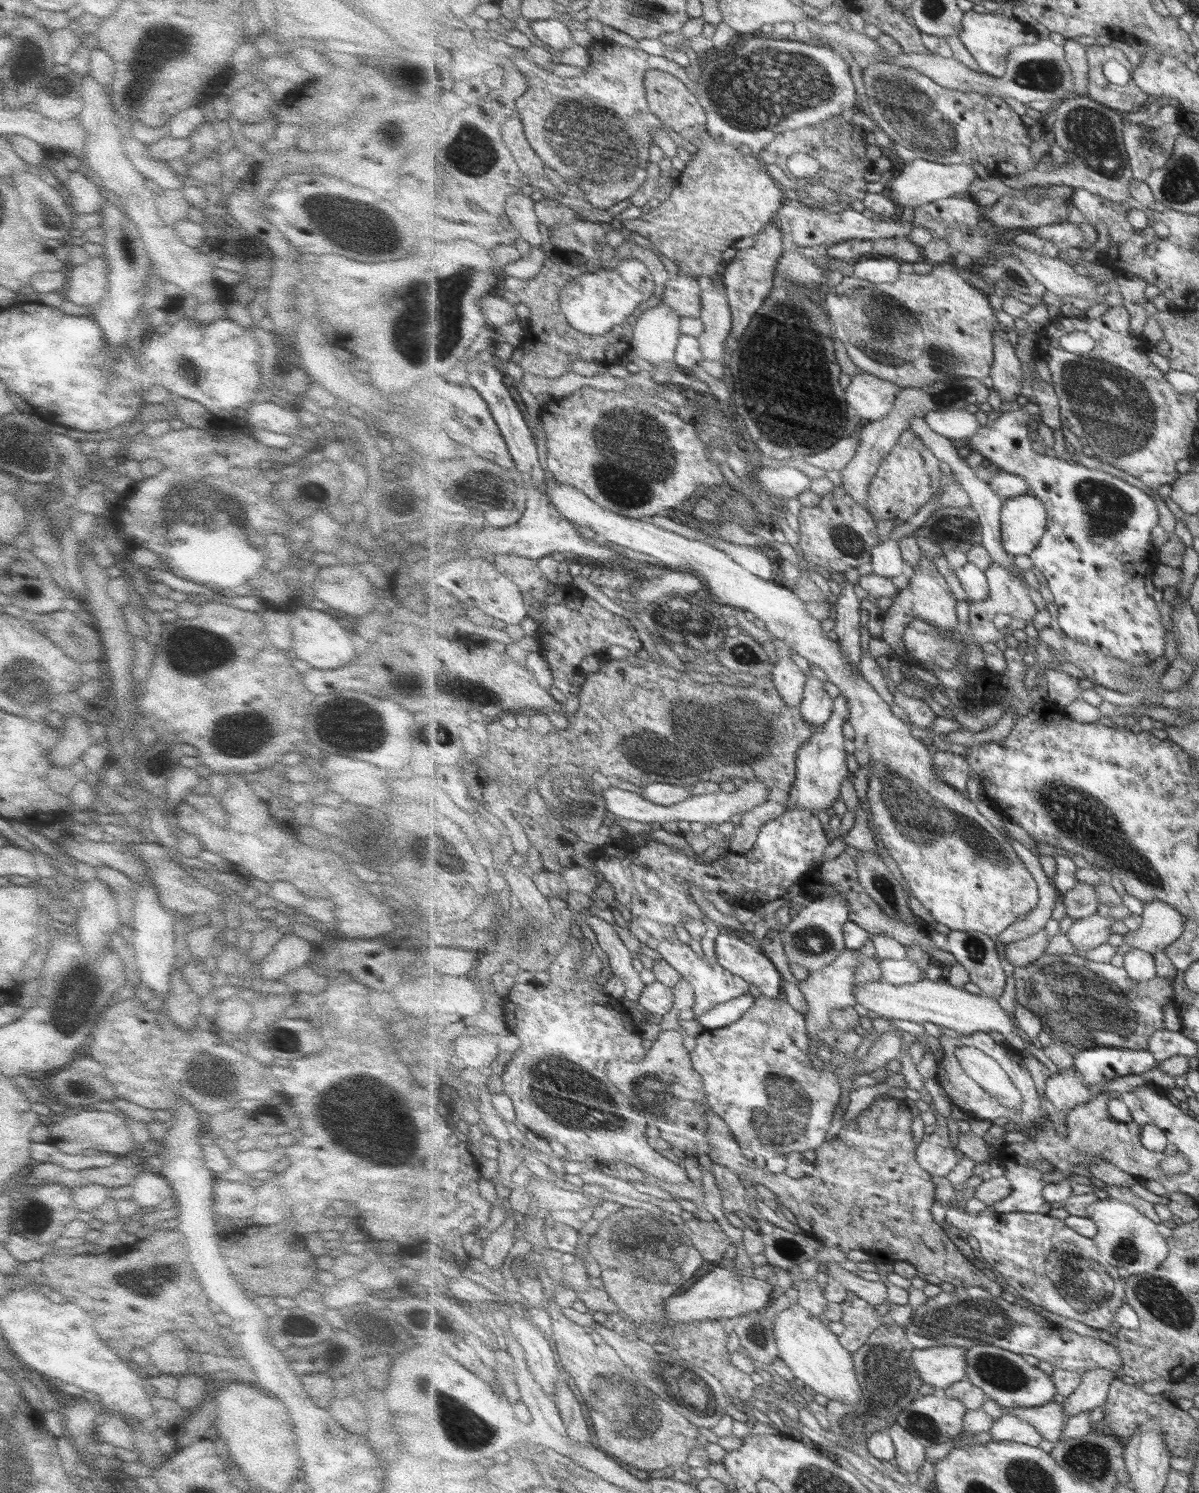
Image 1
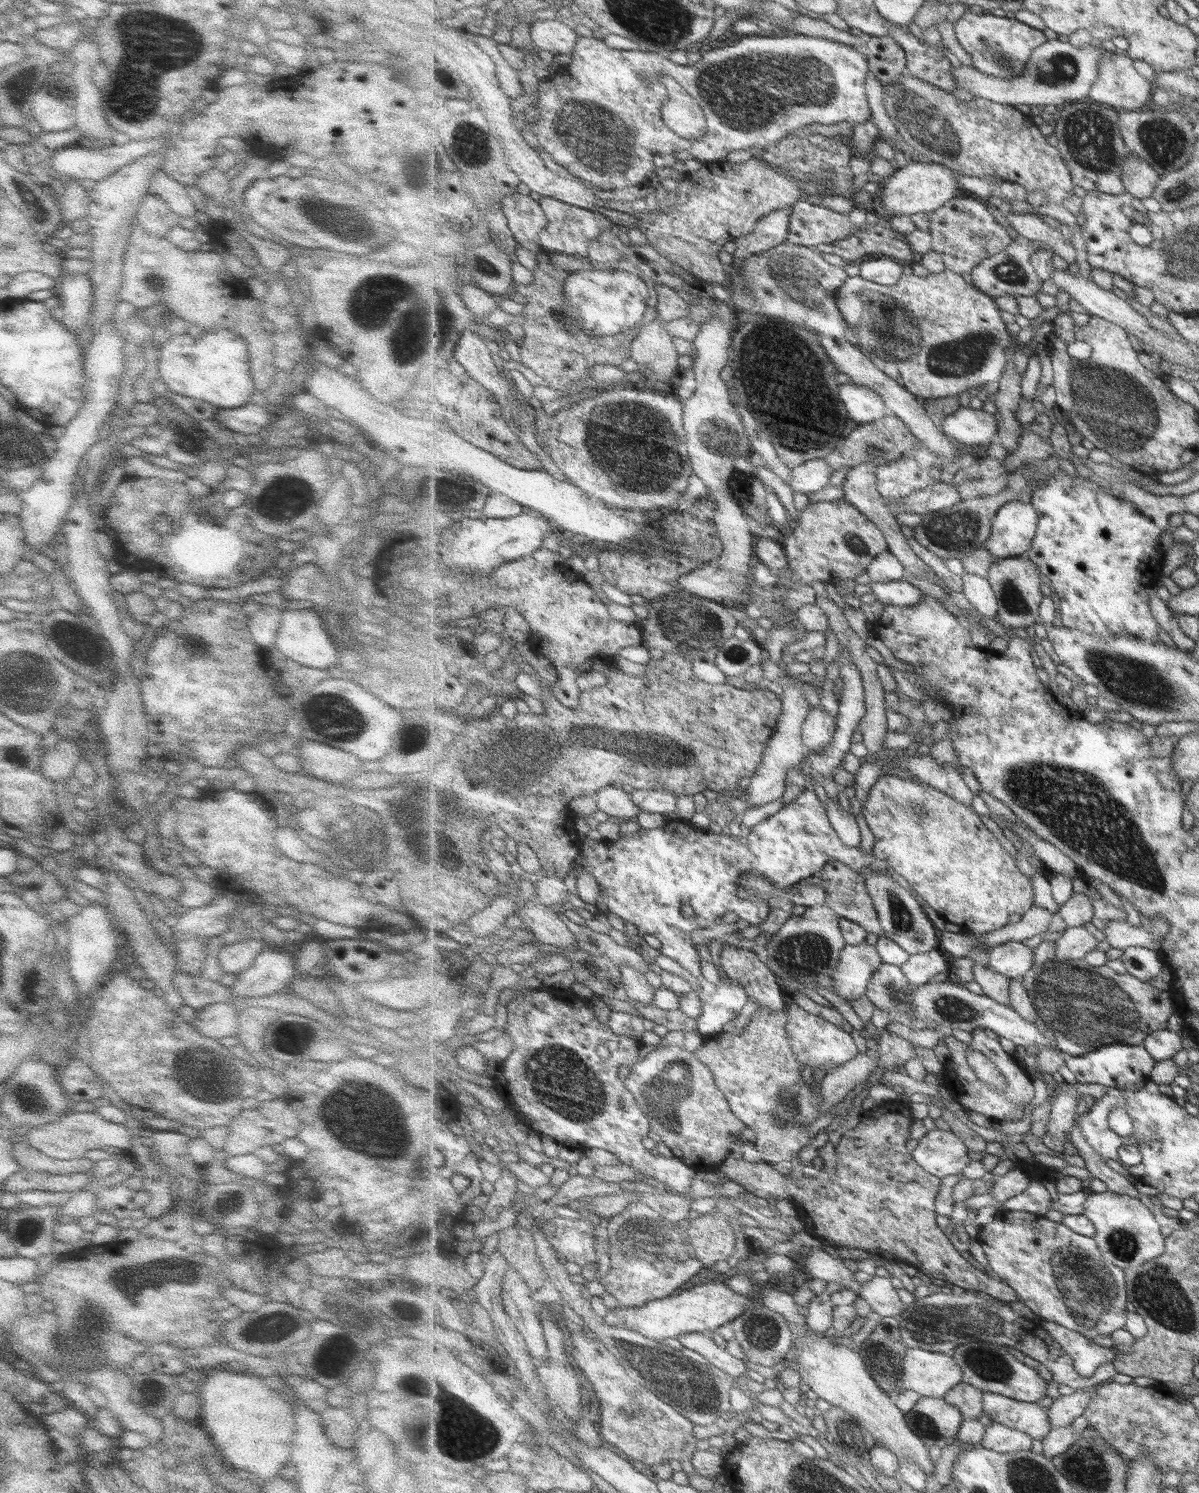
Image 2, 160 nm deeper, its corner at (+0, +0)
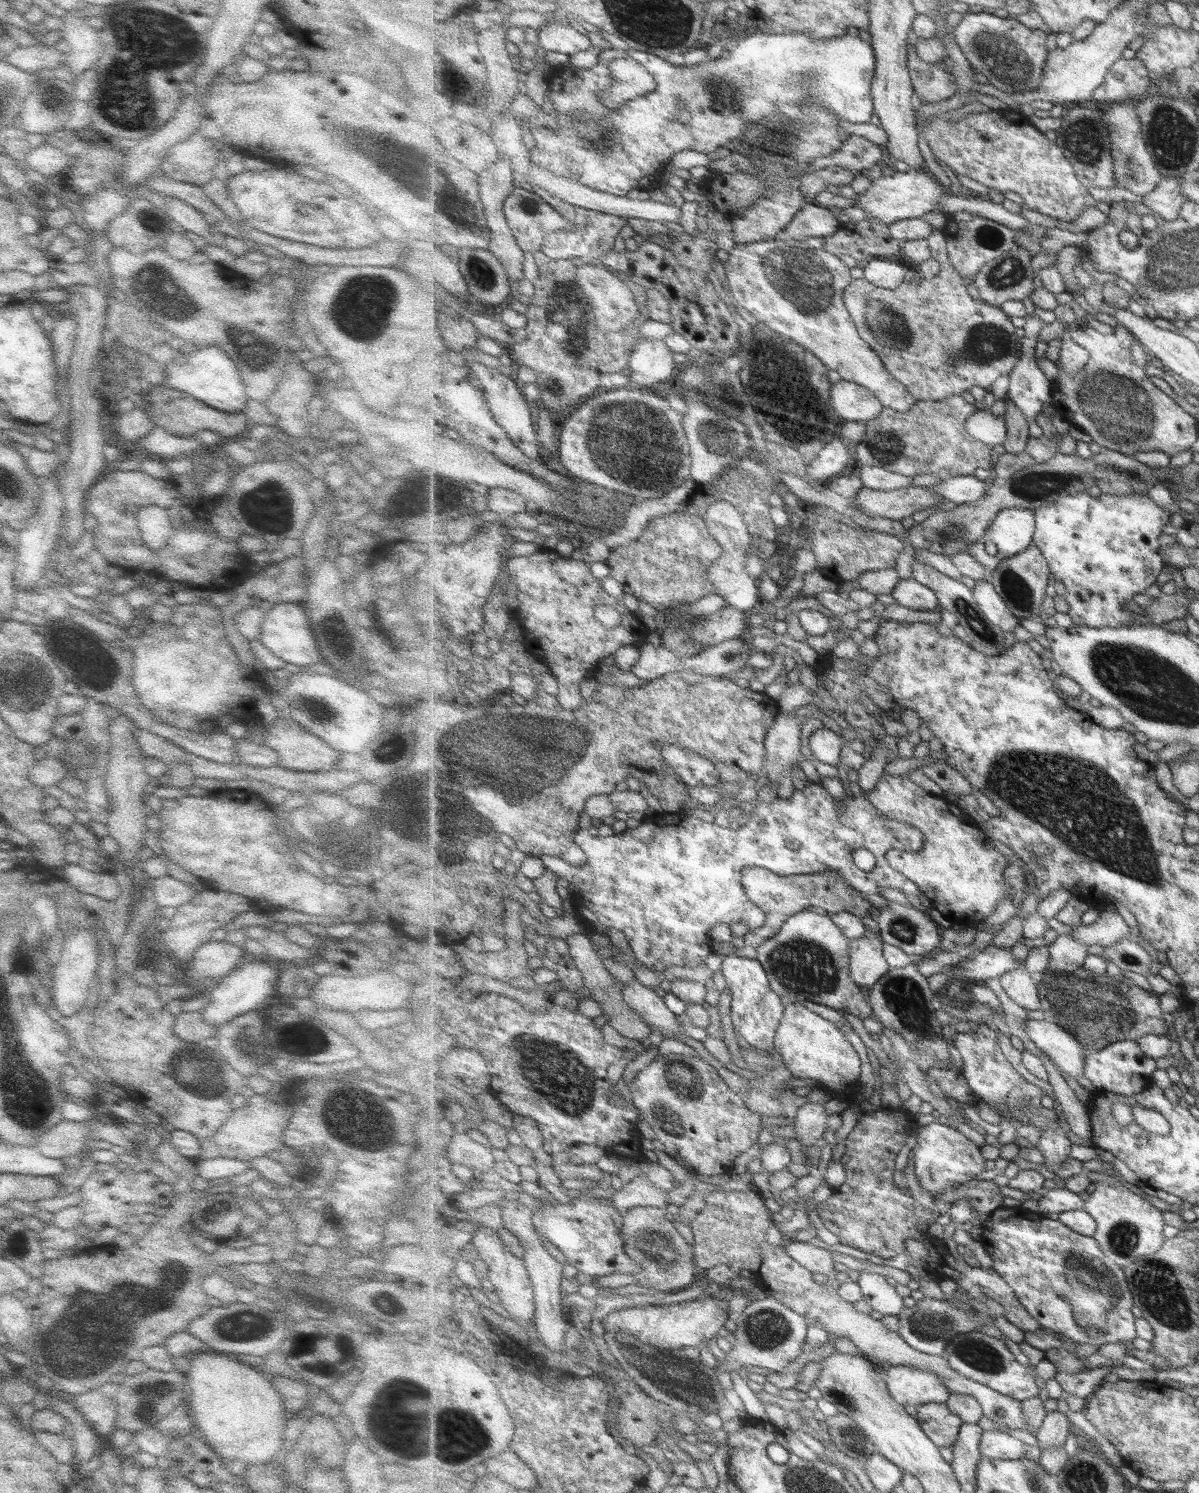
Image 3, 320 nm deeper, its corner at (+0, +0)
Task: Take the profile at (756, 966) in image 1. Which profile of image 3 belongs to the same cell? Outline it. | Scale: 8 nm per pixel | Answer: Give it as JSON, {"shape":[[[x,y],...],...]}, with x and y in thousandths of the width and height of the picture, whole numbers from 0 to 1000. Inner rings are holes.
{"shape":[[[608,640],[604,641],[602,653],[606,658],[611,670],[610,683],[612,690],[626,702],[641,704],[646,701],[647,691],[654,681],[655,670],[642,660],[641,650],[633,643]]]}

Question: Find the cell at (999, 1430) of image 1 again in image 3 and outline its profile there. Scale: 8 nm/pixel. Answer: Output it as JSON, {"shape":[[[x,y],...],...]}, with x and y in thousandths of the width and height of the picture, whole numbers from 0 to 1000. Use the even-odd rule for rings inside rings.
{"shape":[[[828,957],[820,959],[817,972],[819,977],[825,978],[850,978],[857,973],[857,969],[843,960]]]}

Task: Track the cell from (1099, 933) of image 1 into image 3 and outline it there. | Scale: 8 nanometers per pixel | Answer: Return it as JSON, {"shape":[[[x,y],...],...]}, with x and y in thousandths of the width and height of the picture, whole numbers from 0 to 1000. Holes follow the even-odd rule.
{"shape":[[[883,626],[876,633],[876,645],[872,651],[879,652],[900,650],[908,640],[908,634],[900,632],[897,628]]]}

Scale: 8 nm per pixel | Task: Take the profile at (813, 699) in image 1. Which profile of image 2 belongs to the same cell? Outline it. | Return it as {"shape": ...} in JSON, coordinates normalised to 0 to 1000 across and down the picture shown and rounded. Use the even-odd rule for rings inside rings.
{"shape":[[[685,473],[676,474],[670,486],[670,497],[676,504],[687,504],[693,499],[697,488],[697,482]]]}

